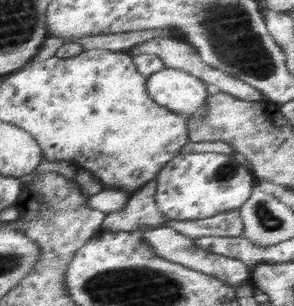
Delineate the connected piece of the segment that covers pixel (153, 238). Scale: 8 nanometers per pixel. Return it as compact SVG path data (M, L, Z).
M140 228L140 231L142 231L142 235L144 235L144 241L152 246L152 249L155 250L160 258L192 267L194 270L204 271L204 273L208 275L214 275L217 279L220 279L220 281L226 281L228 285L232 285L234 288L242 285L244 281L248 281L250 278L250 270L248 270L248 265L246 265L244 261L223 256L223 254L212 253L206 251L206 249L200 249L200 247L194 243L192 237L178 233L178 231L172 228Z

